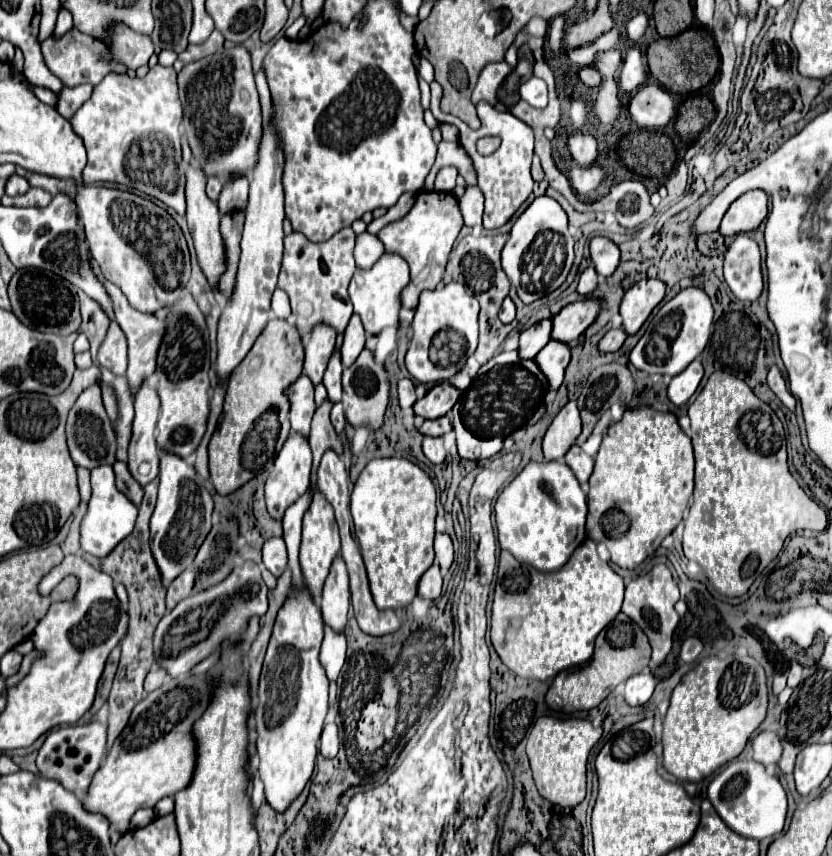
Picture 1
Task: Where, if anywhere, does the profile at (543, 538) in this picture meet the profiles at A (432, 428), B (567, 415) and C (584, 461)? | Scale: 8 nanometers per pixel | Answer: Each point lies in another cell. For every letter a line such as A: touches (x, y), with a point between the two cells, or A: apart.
A: apart
B: touches (553, 460)
C: touches (579, 486)

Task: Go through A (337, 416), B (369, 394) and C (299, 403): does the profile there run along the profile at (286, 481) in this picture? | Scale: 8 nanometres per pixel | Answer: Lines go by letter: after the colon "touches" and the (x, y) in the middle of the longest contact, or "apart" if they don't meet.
A: apart
B: apart
C: touches (299, 435)

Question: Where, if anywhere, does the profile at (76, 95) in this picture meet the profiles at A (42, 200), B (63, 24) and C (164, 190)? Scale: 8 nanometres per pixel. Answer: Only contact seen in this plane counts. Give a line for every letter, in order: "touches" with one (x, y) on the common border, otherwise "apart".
A: apart
B: apart
C: touches (82, 104)

